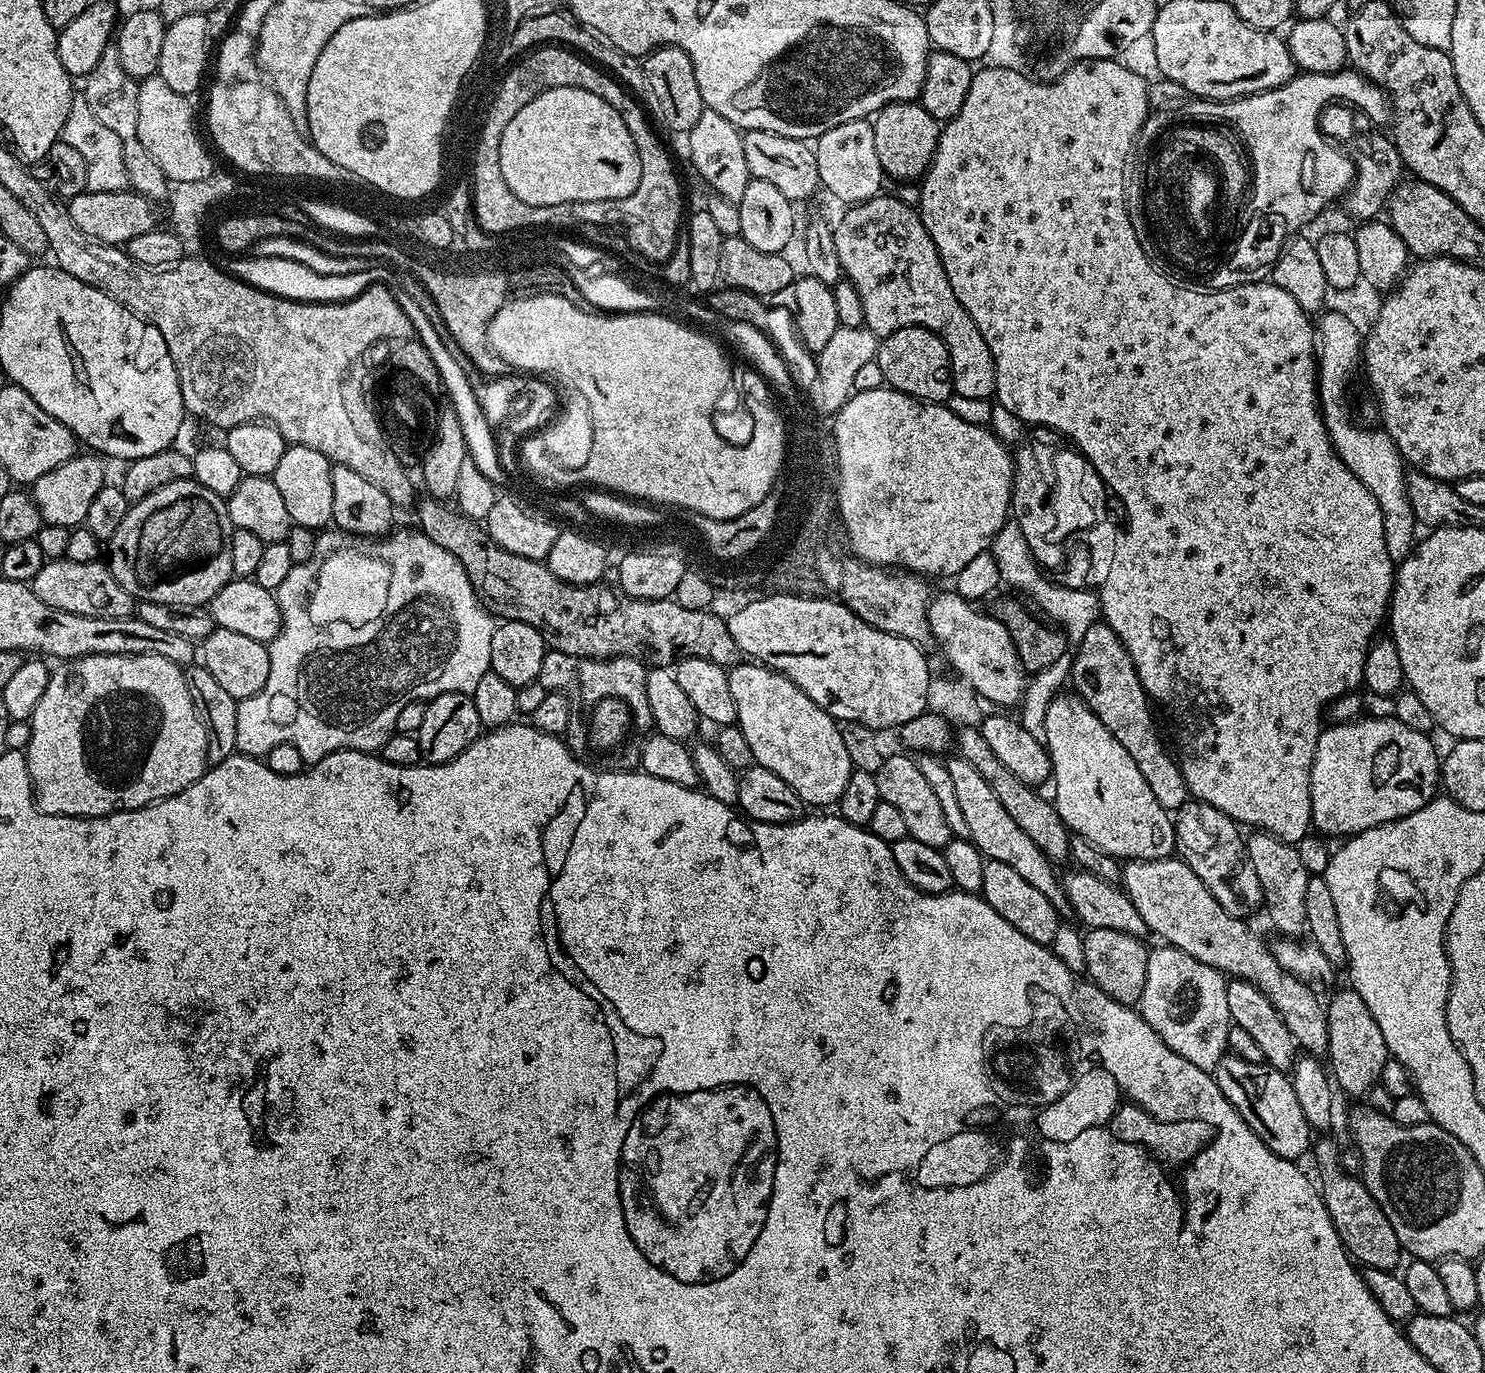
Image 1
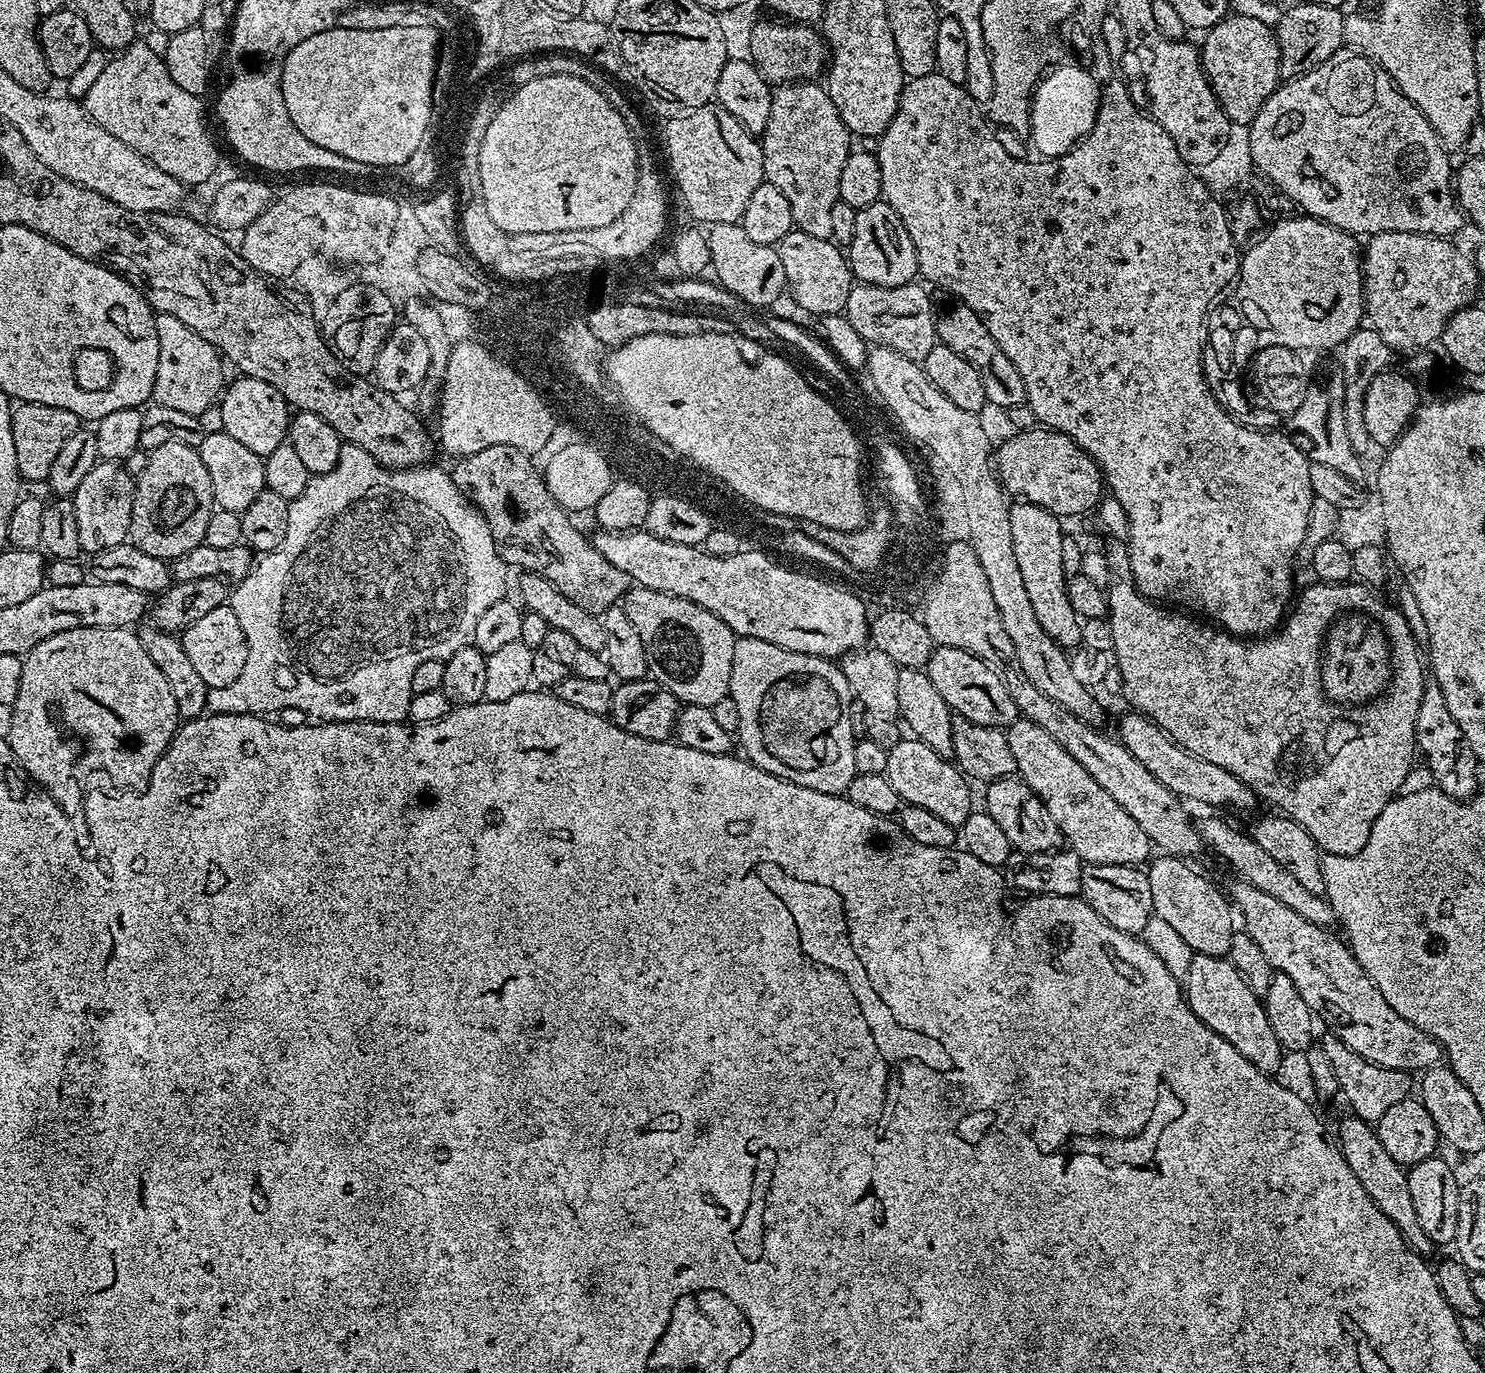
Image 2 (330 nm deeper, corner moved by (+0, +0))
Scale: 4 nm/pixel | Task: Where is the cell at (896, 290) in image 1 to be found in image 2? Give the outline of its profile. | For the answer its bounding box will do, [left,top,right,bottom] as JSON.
[936,302,1025,409]

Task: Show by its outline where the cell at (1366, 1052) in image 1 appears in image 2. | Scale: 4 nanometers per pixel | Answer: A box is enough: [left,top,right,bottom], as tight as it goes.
[1320,1034,1414,1122]

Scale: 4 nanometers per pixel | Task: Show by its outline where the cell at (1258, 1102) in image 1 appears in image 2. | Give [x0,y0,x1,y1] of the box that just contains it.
[1182,955,1282,1074]

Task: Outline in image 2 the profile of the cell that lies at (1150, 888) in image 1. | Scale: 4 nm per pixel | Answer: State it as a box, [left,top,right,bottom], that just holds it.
[1006,718,1150,866]

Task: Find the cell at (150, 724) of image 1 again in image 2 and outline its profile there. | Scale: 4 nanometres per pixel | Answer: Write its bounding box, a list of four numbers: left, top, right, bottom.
[6,628,182,814]

